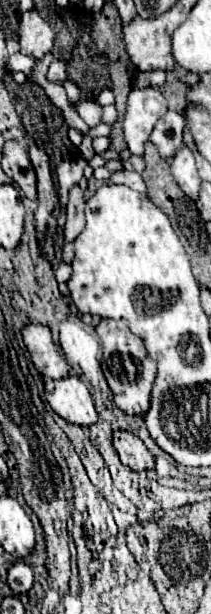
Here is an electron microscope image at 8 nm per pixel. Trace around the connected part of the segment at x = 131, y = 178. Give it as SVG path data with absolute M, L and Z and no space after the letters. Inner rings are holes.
M128 170L112 172L112 176L110 176L108 182L110 182L110 184L124 184L124 186L128 186L128 188L134 188L134 190L142 192L142 196L146 196L146 200L148 200L146 184L144 184L144 180L142 180L142 176L140 176L138 172L128 172Z

